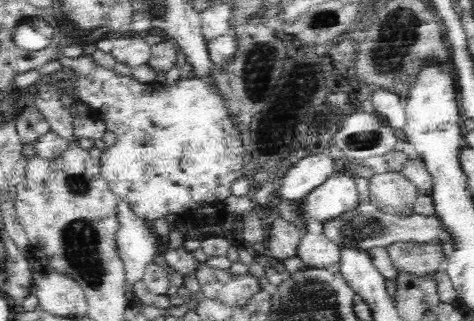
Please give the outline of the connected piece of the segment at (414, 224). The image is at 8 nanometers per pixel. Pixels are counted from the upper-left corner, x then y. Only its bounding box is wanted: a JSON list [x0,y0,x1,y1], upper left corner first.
[322,204,455,258]

